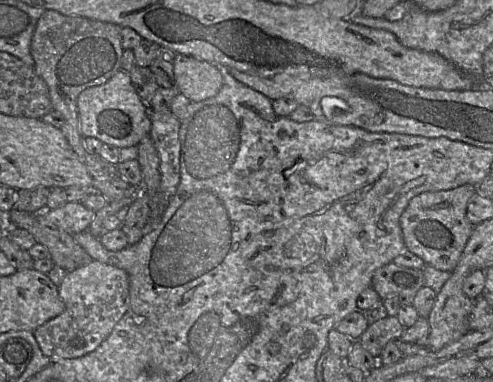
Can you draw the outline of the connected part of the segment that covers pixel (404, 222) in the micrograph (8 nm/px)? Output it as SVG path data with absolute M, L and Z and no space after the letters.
M465 184L451 190L424 192L412 198L400 217L406 249L427 265L452 272L475 226L467 218L467 205L475 194L476 187Z

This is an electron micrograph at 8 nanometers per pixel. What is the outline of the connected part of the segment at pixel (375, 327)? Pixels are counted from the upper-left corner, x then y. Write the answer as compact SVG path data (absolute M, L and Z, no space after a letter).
M386 316L372 324L358 338L362 348L373 357L378 358L390 341L396 341L404 331L397 317Z

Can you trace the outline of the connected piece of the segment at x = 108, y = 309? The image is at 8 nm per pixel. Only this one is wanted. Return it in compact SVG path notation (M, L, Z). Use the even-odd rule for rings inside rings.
M98 260L67 272L58 293L65 310L33 331L41 351L51 359L78 358L93 352L111 334L129 307L127 273Z

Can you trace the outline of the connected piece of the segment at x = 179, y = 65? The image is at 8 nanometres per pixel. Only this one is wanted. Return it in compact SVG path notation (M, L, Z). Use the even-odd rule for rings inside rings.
M185 55L174 58L174 85L190 101L202 101L216 95L222 86L217 66Z

